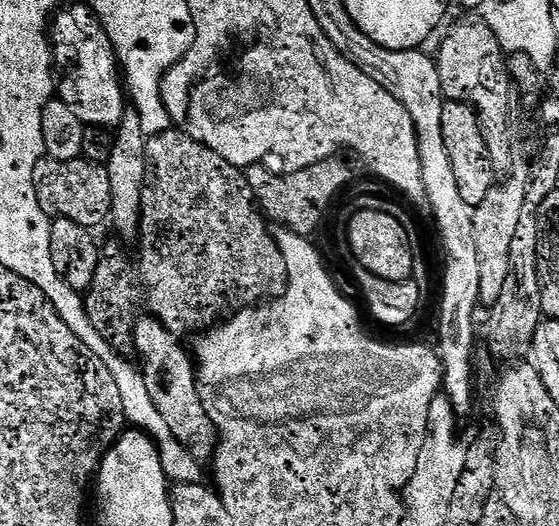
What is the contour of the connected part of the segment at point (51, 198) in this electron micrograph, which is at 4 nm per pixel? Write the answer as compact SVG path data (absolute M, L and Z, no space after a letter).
M43 157L34 170L36 197L44 209L44 213L54 219L76 221L76 225L87 229L95 229L109 220L112 209L112 181L108 181L108 173L101 163L89 163L87 159L72 161L56 161Z

